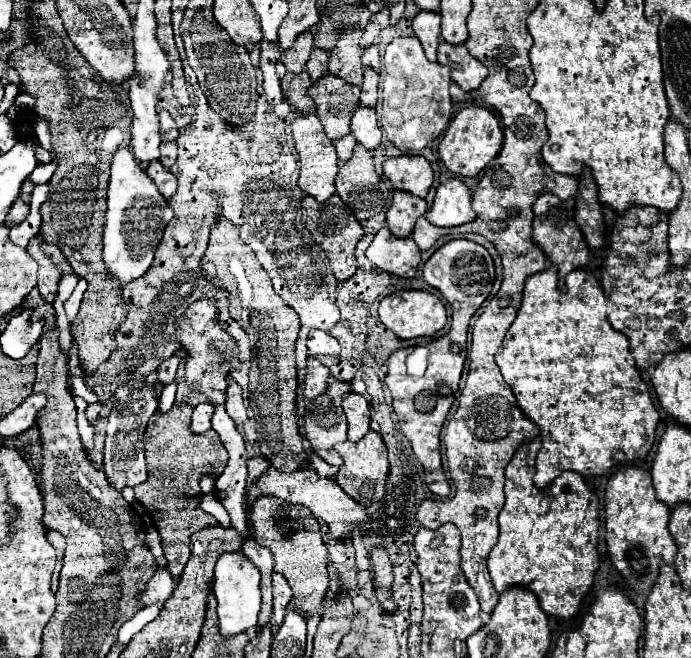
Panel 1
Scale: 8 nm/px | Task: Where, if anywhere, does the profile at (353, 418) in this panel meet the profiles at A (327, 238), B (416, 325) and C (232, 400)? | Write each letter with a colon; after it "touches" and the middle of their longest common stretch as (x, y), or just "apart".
A: apart
B: apart
C: apart

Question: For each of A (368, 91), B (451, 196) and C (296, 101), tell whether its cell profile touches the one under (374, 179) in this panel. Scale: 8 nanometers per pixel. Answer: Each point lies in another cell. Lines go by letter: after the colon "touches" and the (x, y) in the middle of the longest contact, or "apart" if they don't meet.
A: apart
B: apart
C: apart

